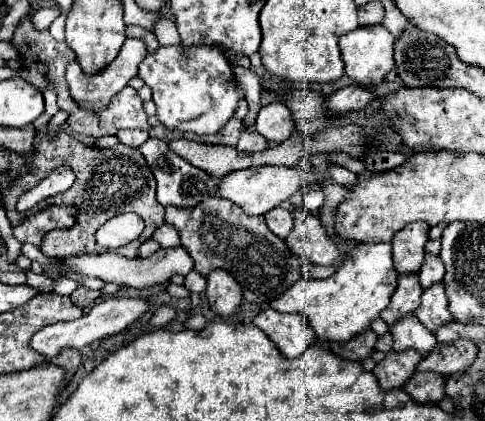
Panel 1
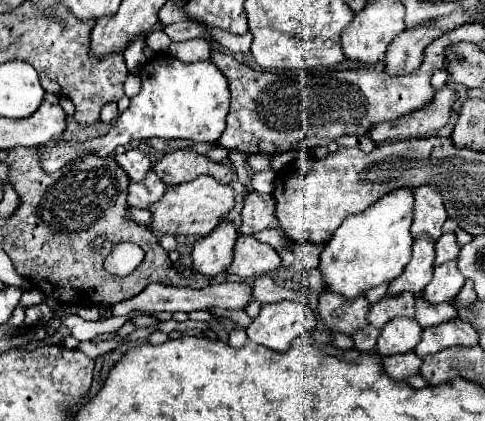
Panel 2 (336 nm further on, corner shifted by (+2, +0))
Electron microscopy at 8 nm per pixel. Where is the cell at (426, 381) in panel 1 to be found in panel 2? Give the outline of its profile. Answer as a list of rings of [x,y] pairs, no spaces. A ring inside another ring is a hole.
[[[409,351],[405,355],[391,355],[391,357],[383,359],[383,367],[389,377],[395,377],[397,381],[401,381],[401,379],[405,381],[419,373],[421,359],[413,351]]]

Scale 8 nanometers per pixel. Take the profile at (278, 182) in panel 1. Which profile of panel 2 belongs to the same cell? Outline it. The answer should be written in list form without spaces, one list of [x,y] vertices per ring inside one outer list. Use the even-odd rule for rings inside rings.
[[[201,175],[189,183],[181,183],[177,187],[169,187],[163,199],[151,207],[153,225],[151,229],[157,233],[169,235],[209,235],[225,215],[235,207],[235,189],[231,185],[219,183],[215,177]]]

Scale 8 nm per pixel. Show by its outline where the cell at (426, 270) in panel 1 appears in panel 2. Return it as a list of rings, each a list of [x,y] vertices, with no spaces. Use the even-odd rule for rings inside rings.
[[[443,233],[439,241],[435,243],[435,265],[441,265],[445,261],[451,261],[459,253],[459,245],[455,241],[455,233]]]

